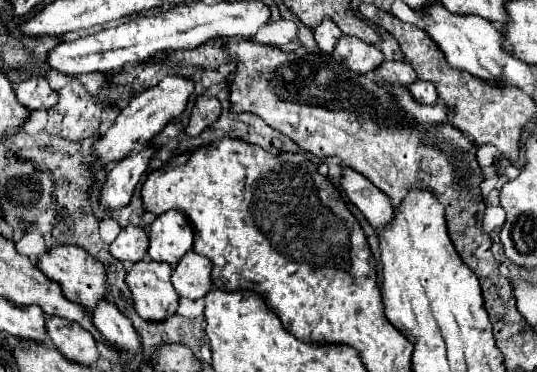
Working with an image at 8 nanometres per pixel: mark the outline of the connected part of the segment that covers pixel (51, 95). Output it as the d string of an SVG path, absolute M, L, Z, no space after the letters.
M29 77L17 87L17 101L33 109L49 109L57 103L57 93L49 87L45 77Z

